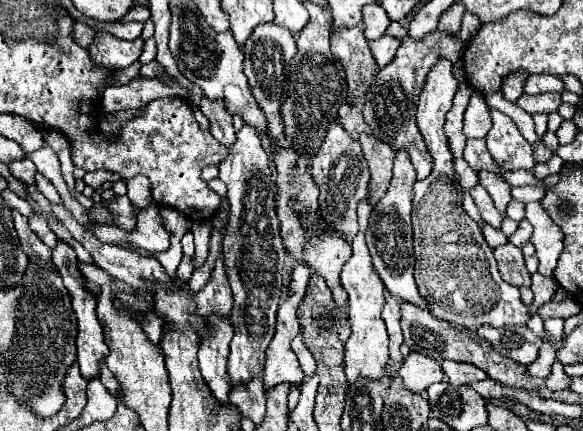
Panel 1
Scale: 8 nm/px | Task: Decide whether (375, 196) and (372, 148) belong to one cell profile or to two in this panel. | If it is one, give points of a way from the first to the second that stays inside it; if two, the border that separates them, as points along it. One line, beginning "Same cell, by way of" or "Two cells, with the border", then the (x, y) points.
Same cell, by way of (376, 172)

